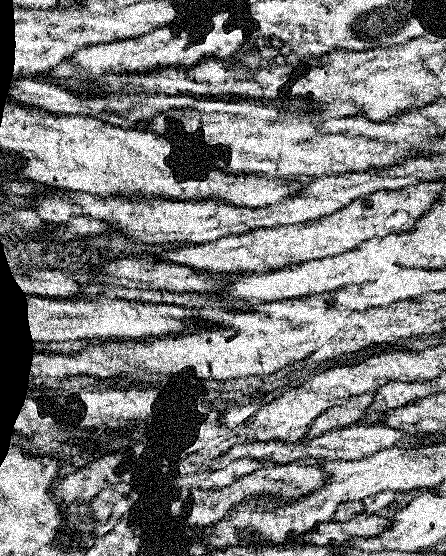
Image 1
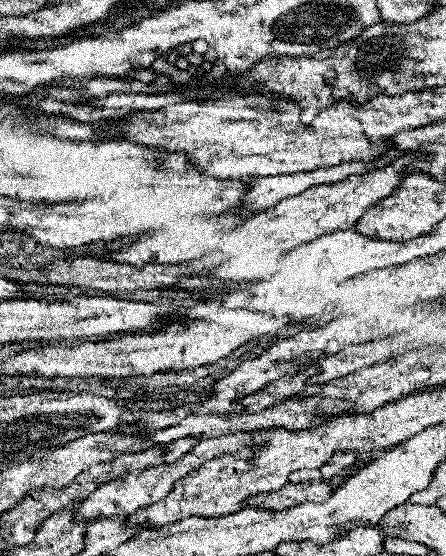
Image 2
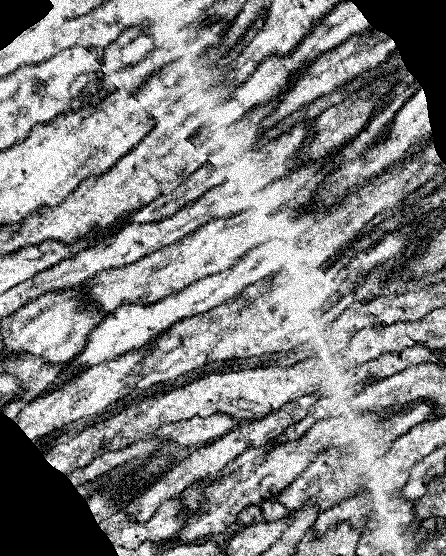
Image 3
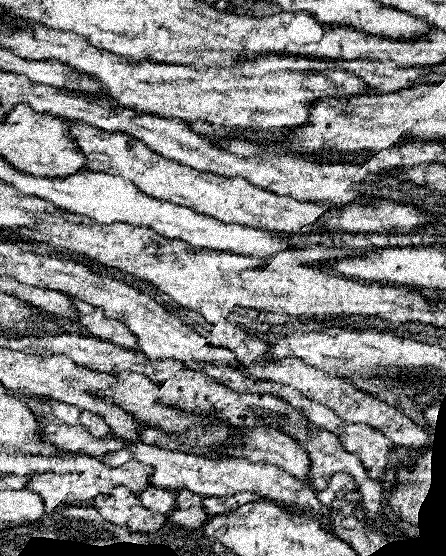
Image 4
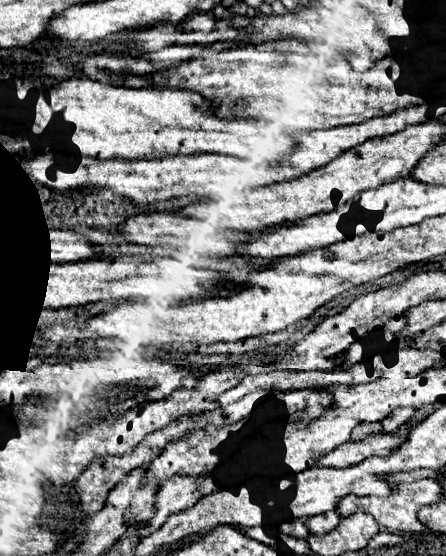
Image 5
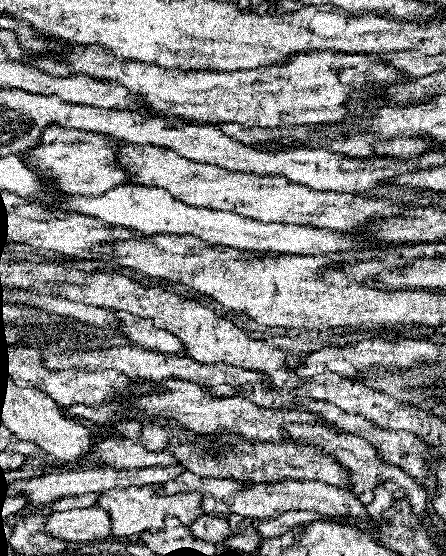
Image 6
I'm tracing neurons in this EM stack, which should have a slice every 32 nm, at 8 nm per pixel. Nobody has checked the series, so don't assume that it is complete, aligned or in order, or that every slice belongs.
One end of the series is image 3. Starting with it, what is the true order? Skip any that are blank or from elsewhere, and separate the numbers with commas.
3, 6, 4, 1, 5, 2

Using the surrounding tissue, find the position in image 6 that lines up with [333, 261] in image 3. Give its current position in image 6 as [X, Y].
[351, 330]

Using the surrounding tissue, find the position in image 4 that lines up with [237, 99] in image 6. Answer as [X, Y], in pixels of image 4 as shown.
[208, 97]

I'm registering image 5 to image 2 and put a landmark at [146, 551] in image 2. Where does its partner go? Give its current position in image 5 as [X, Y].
[212, 514]

